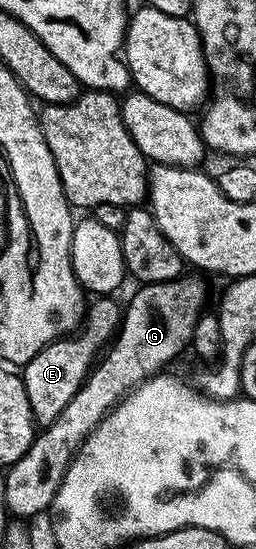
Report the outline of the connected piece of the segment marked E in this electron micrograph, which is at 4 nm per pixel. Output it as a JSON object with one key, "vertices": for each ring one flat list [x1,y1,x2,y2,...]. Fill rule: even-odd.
{"vertices":[[111,296,96,297,95,303,92,306,90,303,86,307,81,325,74,333,70,336,56,338,22,367,21,377,25,396,29,396,29,408,40,427,45,428,53,420,57,420,57,416,61,416,65,404,73,400,73,396,83,384,83,379,92,369,100,353,99,345,102,342,110,343,114,339,121,321,121,306,118,306,115,300]]}

